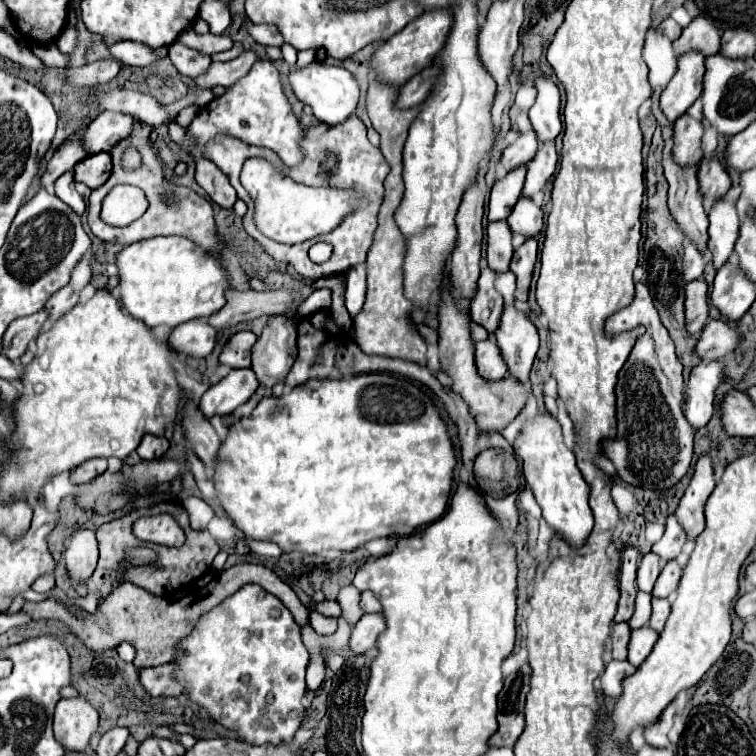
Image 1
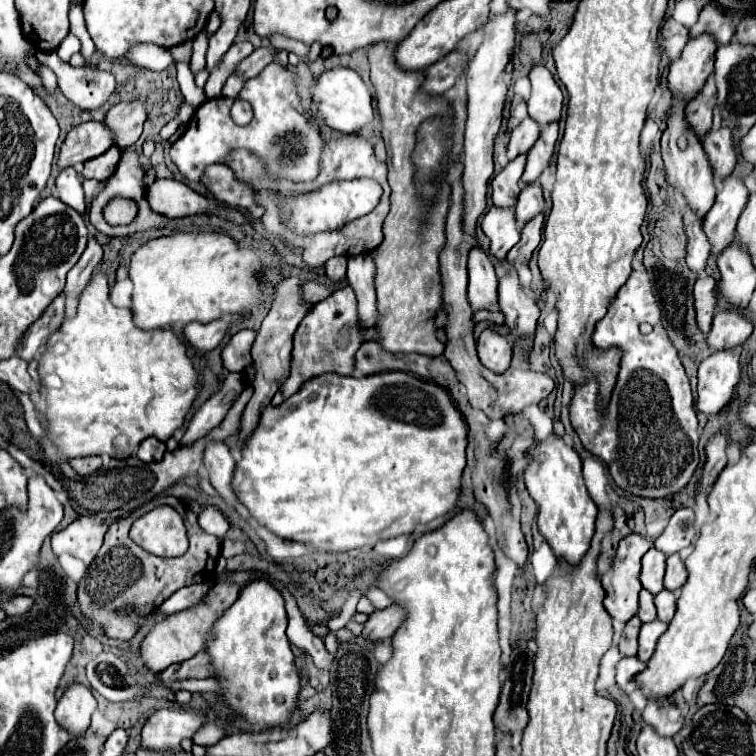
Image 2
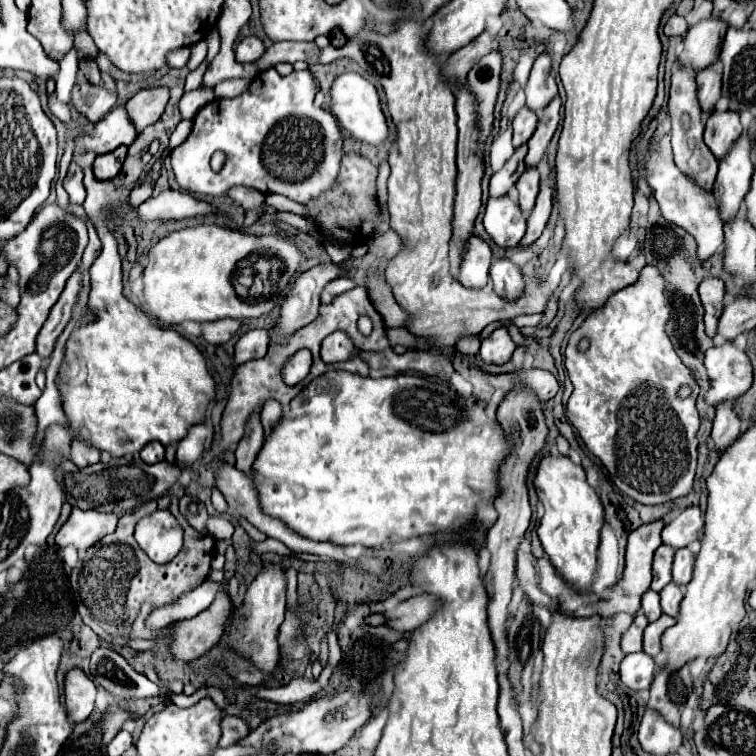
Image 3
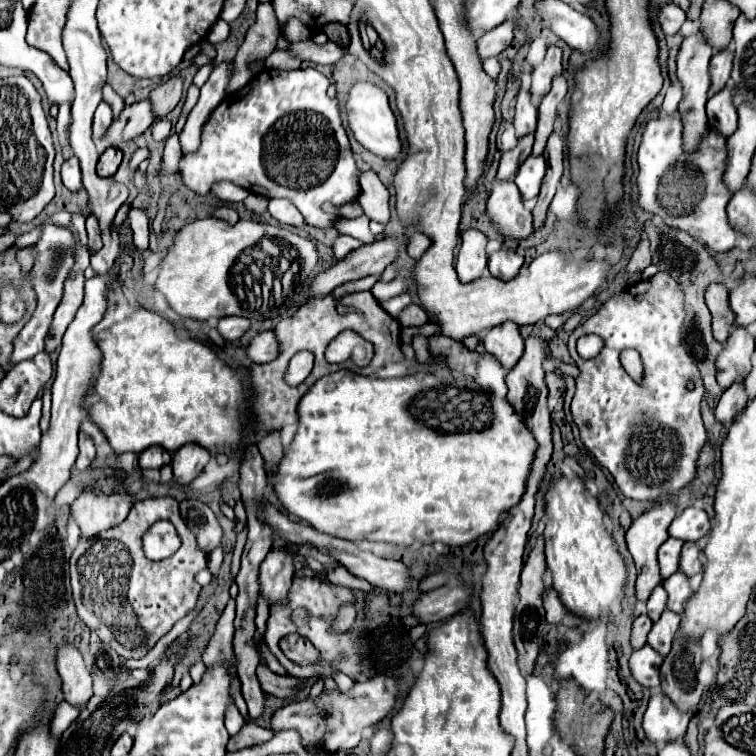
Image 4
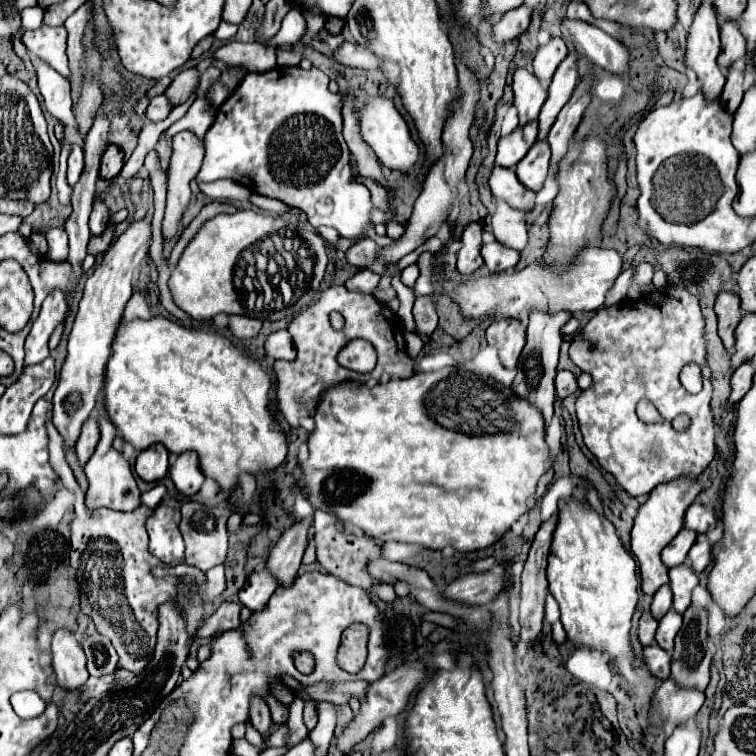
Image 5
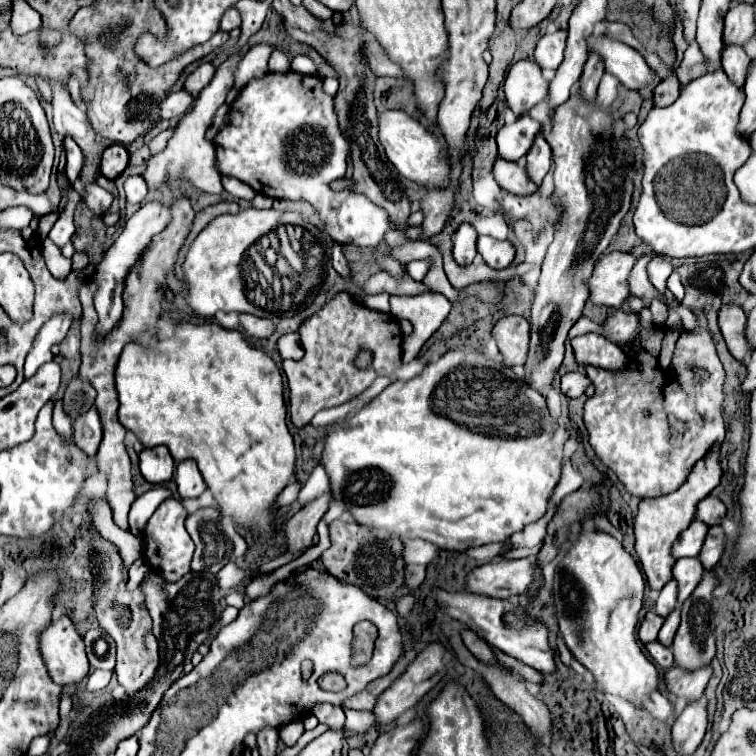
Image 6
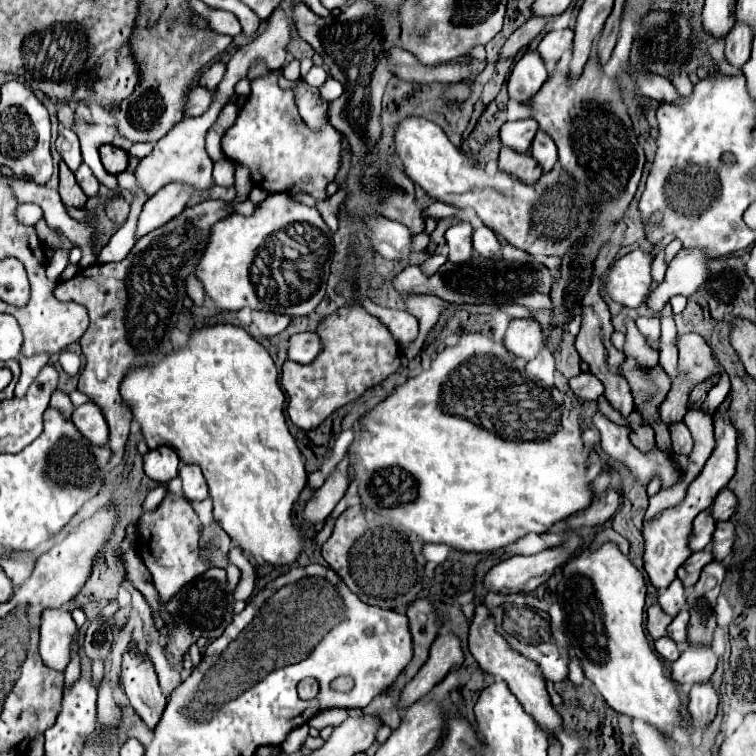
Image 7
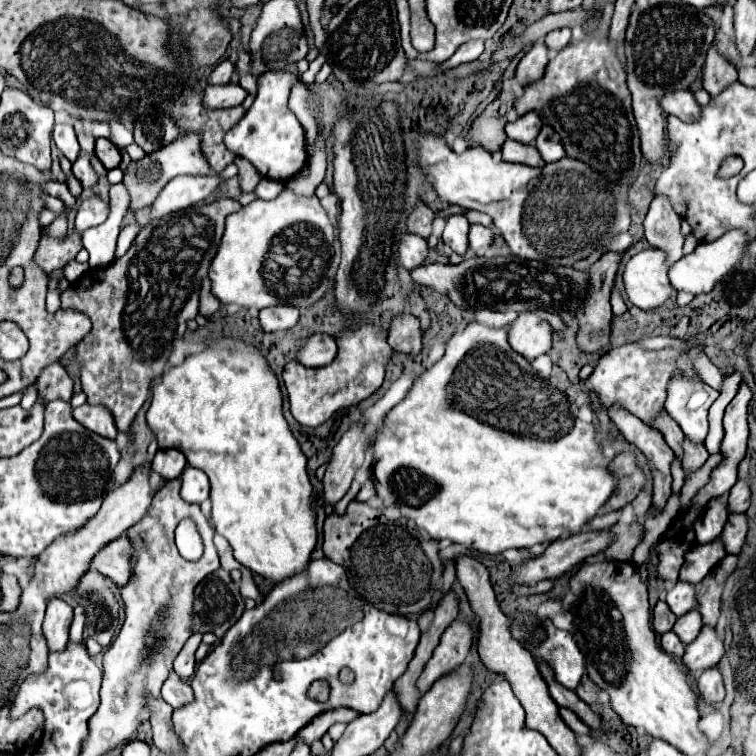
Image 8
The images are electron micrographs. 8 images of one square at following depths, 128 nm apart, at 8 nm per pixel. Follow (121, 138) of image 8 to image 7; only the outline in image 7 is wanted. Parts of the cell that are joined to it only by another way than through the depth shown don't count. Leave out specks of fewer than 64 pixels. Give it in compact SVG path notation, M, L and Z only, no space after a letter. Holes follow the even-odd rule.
M74 122L72 132L76 132L76 136L80 138L84 164L88 164L101 184L110 189L117 189L118 193L122 193L118 186L116 176L106 172L99 155L100 146L110 144L114 138L118 138L118 136L116 136L116 128L114 128L114 126L104 126L104 124Z

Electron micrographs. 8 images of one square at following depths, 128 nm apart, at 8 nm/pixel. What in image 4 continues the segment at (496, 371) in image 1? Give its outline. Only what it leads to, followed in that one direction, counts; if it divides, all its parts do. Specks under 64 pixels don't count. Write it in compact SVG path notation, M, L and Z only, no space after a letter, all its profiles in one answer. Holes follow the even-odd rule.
M504 322L496 328L492 328L486 338L482 340L486 352L498 358L498 362L510 370L524 352L524 340L518 332L518 326L512 322Z

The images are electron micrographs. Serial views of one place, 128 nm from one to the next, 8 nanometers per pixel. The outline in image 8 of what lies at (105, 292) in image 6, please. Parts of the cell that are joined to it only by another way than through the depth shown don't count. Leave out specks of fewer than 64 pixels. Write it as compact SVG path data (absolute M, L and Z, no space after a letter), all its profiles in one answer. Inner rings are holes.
M216 174L210 176L176 176L172 182L164 186L154 204L150 206L150 220L158 220L172 212L184 210L188 206L204 200L212 190L216 190L220 178Z

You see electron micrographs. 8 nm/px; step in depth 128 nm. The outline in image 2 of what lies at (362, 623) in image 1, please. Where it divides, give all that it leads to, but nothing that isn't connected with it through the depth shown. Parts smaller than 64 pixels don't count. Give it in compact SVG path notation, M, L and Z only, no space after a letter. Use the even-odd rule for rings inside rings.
M396 604L388 606L384 610L376 610L364 622L362 638L370 640L370 642L380 642L380 640L392 638L398 624L402 624L402 620L404 620L404 610Z

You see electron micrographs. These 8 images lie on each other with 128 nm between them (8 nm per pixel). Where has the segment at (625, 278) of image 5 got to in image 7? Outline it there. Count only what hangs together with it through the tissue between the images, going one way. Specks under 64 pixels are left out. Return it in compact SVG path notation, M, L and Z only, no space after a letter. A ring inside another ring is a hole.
M718 363L718 366L721 370L720 377L721 380L718 384L711 388L708 393L707 401L705 402L703 409L704 412L713 415L714 412L718 409L720 404L724 401L727 395L730 393L731 384L729 376L723 370L722 366Z

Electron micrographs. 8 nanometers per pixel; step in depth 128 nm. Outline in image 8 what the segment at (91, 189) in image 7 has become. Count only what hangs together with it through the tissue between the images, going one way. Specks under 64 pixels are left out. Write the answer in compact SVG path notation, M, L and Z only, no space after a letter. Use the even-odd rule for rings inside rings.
M80 152L76 164L72 164L72 172L74 172L74 176L80 180L80 184L84 188L92 188L98 182L98 176L96 176L94 168L90 166L90 160L88 160L86 152Z

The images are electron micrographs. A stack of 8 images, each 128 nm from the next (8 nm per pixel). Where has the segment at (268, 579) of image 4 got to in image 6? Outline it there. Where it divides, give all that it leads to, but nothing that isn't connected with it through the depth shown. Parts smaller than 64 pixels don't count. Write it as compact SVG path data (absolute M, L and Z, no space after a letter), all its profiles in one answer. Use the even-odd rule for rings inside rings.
M326 492L320 498L316 498L312 504L298 510L286 522L286 552L300 554L312 546L312 538L316 534L316 524L324 516L330 500L332 500L332 496L330 496L330 492Z

